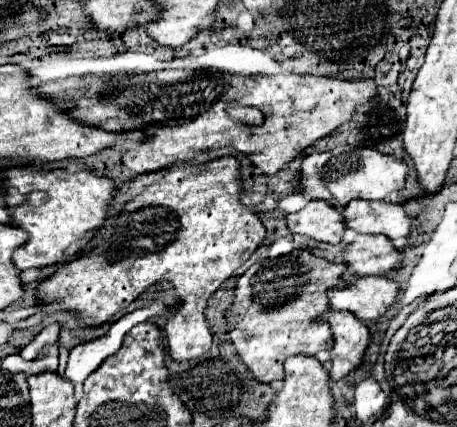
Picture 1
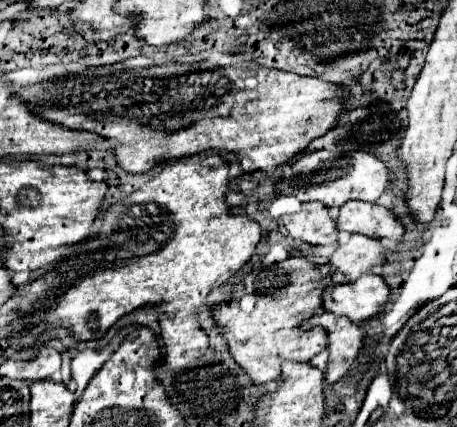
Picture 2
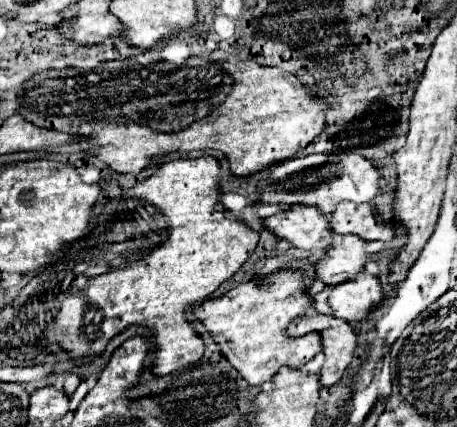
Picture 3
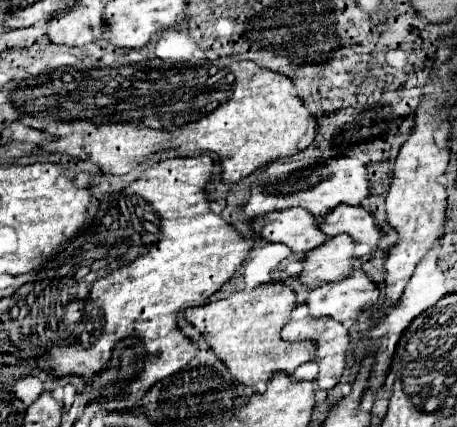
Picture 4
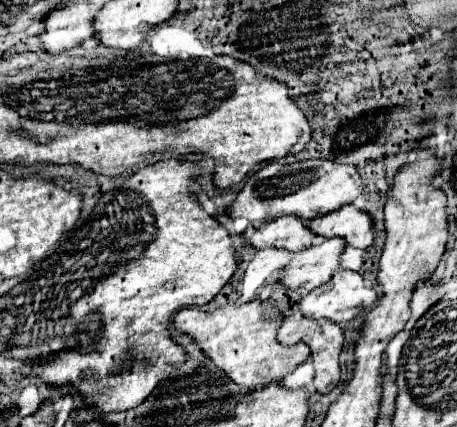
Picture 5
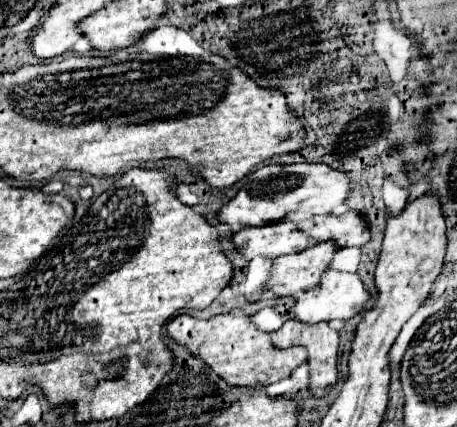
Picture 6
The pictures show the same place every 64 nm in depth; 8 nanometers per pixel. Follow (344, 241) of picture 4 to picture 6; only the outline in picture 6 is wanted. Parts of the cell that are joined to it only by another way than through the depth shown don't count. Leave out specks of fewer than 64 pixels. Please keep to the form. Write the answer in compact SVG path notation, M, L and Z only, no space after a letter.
M324 242L306 248L304 252L276 258L276 268L264 288L272 288L276 296L290 296L300 290L312 290L330 268L336 252L336 244Z

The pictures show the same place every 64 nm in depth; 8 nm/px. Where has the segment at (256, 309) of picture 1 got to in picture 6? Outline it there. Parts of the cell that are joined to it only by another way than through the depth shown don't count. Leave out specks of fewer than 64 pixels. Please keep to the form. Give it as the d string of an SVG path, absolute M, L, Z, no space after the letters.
M224 312L208 320L194 318L190 314L178 314L168 324L168 334L184 344L194 356L204 360L230 386L268 386L290 376L292 370L306 360L306 348L276 348L270 340L270 332L258 330L252 322L252 316L242 312Z

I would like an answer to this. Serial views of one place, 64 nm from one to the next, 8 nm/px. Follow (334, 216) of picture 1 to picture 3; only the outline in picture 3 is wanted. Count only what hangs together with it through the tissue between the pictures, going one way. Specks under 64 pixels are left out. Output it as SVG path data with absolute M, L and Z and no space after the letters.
M298 204L286 212L278 212L266 218L266 228L278 238L286 238L294 246L310 252L326 248L326 244L332 244L334 240L334 232L328 228L328 216L316 206Z

